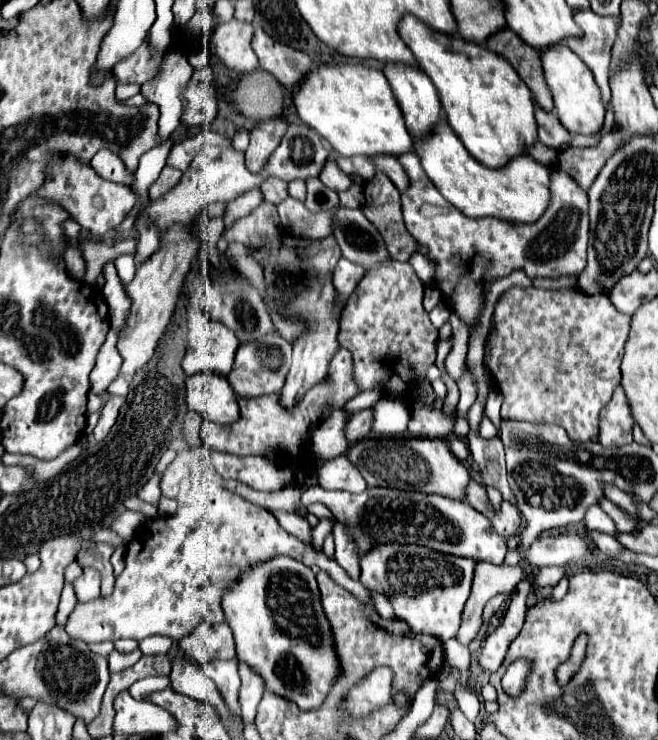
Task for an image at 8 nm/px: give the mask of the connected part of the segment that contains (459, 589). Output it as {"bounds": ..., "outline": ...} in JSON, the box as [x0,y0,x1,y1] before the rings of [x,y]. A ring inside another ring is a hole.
{"bounds":[361,545,475,643],"outline":[[[379,545],[361,557],[361,583],[371,591],[385,593],[393,601],[397,617],[405,621],[415,633],[427,633],[445,643],[447,639],[457,635],[457,629],[461,625],[463,605],[471,591],[473,569],[475,563],[467,557],[453,557],[419,545]]]}

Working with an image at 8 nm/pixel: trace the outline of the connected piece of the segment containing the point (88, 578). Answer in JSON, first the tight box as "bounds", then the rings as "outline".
{"bounds":[73,569,101,601],"outline":[[[83,569],[83,575],[73,583],[79,601],[93,601],[101,593],[101,579],[95,569]]]}

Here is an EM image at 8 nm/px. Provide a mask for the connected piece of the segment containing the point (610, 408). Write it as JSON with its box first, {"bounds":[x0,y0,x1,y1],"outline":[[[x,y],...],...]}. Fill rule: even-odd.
{"bounds":[599,385,633,447],"outline":[[[621,385],[615,389],[613,399],[605,405],[599,417],[599,443],[605,447],[621,447],[633,441],[633,417]]]}

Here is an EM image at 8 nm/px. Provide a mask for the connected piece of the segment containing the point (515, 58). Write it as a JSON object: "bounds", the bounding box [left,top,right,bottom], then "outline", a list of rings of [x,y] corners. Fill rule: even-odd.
{"bounds":[485,29,553,111],"outline":[[[501,29],[497,33],[493,33],[487,43],[485,43],[491,51],[501,53],[519,73],[519,77],[527,83],[527,87],[531,89],[535,103],[539,103],[545,111],[553,109],[553,99],[551,99],[551,91],[543,79],[543,71],[541,71],[541,63],[539,63],[539,55],[537,49],[525,45],[525,41],[521,41],[521,37],[517,37],[517,33],[513,33],[511,29]]]}

